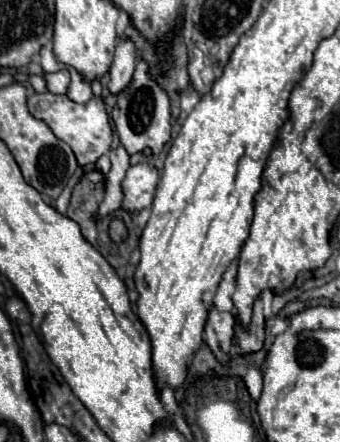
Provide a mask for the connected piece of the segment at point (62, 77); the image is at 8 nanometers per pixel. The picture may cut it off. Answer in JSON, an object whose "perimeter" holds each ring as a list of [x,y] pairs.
{"perimeter":[[[59,71],[59,73],[45,73],[43,75],[47,81],[47,89],[51,93],[65,93],[67,85],[69,85],[69,73],[67,71]]]}

